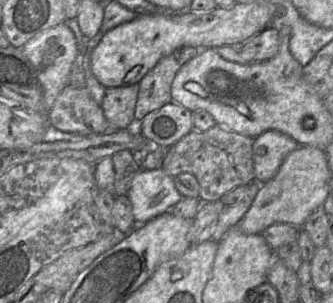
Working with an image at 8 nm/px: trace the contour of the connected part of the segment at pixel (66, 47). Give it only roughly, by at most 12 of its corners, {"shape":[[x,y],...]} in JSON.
{"shape":[[62,23],[21,48],[36,70],[47,114],[79,55]]}

